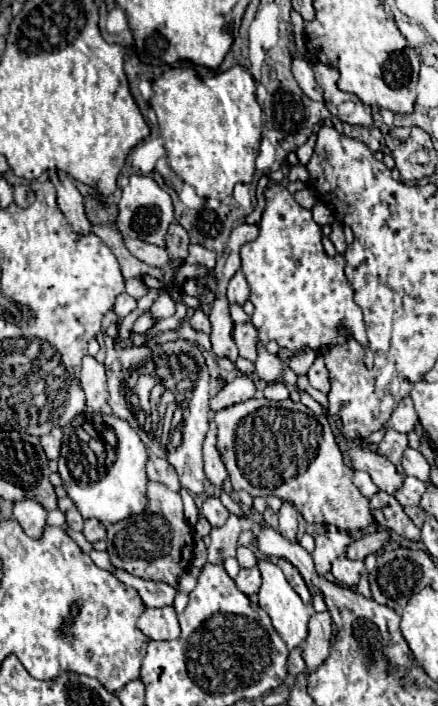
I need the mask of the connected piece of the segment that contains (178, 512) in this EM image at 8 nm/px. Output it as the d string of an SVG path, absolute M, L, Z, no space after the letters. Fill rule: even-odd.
M156 481L148 483L148 507L138 513L130 515L114 525L108 525L108 553L112 559L112 565L118 569L124 569L136 577L150 579L150 581L164 581L170 585L178 585L178 579L182 571L188 567L192 559L192 549L194 549L194 539L192 539L192 529L182 513L182 499L178 493L170 491L166 485L160 485Z

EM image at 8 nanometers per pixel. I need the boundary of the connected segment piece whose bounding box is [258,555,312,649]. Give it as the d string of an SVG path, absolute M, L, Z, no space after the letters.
M258 555L258 567L260 567L260 573L262 573L262 587L258 591L260 607L270 615L274 629L280 633L280 637L284 639L288 649L300 647L306 641L306 637L308 637L308 619L310 619L312 611L306 609L306 605L302 603L300 595L286 581L284 573L276 565L266 561L264 555Z

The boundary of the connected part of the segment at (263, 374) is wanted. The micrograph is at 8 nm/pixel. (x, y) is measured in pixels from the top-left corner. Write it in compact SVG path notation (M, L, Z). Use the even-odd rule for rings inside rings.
M260 343L260 353L258 353L258 359L256 359L256 373L258 373L258 377L262 381L266 381L266 383L272 383L272 381L282 377L284 367L286 365L276 355L268 353L266 347Z

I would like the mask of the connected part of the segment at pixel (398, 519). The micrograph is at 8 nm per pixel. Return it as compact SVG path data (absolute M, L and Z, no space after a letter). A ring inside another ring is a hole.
M378 491L374 497L370 497L370 511L380 525L396 531L406 539L412 539L412 541L420 539L420 529L404 513L404 507L398 503L394 495L386 491Z

